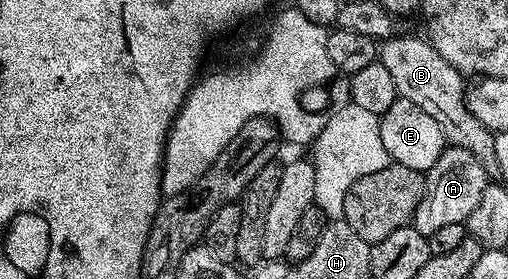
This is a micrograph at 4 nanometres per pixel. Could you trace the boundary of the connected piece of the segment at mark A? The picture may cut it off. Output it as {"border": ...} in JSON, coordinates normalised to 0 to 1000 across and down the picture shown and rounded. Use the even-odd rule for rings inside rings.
{"border":[[[878,527],[837,631],[837,692],[817,753],[809,810],[825,824],[825,839],[844,849],[872,810],[915,803],[927,753],[943,738],[943,710],[951,710],[951,681],[967,652],[967,631],[955,616],[961,616],[957,591],[947,588],[943,566],[927,552],[927,538]]]}

